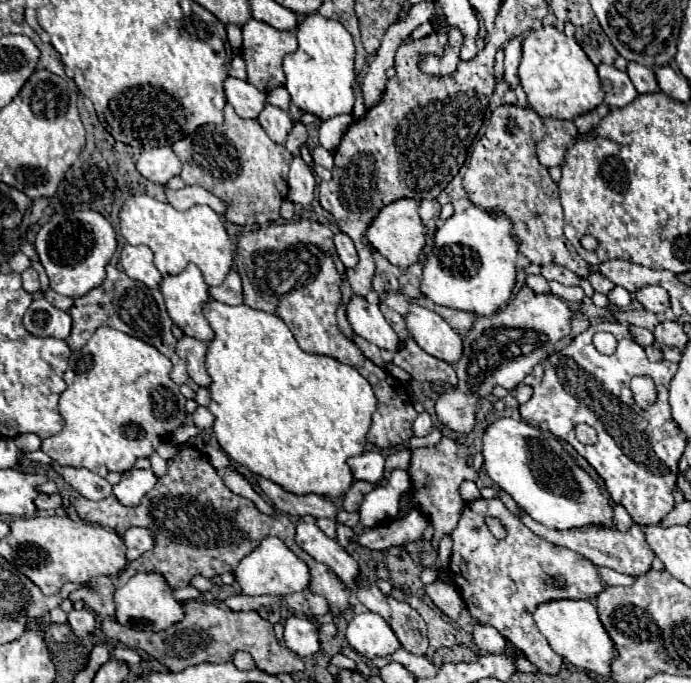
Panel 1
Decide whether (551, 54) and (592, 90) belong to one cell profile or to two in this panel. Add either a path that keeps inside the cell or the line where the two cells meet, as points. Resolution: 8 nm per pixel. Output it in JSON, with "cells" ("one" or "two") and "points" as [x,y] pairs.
{"cells":"one","points":[[572,72]]}

